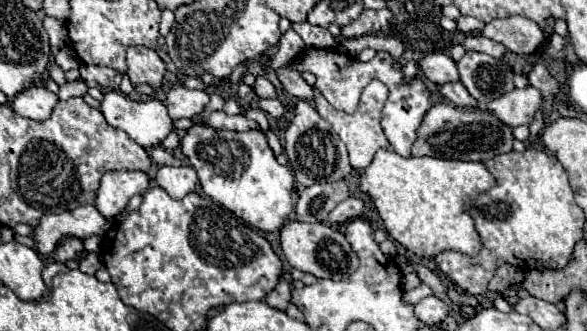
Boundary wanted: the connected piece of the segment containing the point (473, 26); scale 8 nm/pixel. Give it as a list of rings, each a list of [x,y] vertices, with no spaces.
[[[460,16],[456,20],[456,24],[458,24],[458,30],[464,32],[464,34],[474,34],[474,32],[480,32],[484,28],[484,22],[470,18],[470,16]]]

